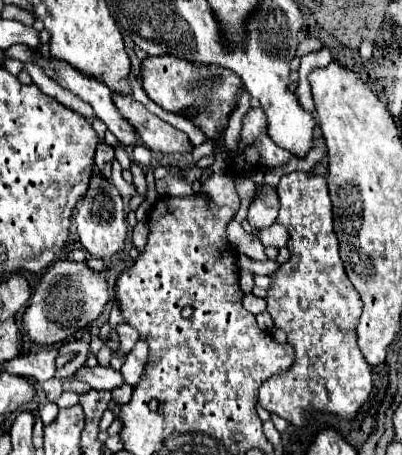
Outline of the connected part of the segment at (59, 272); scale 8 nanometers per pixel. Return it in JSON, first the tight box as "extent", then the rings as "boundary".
{"extent":[23,260,109,344],"boundary":[[[59,260],[45,270],[35,286],[29,306],[23,314],[23,326],[35,344],[61,344],[97,320],[107,302],[109,290],[103,274],[93,272],[85,262]]]}

